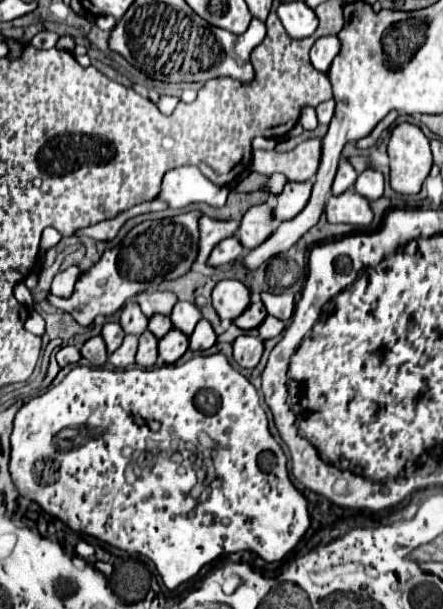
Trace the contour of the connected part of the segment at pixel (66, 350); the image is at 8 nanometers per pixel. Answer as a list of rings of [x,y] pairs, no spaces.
[[[68,345],[68,347],[62,347],[58,353],[56,353],[56,359],[58,359],[58,365],[60,367],[66,367],[66,365],[70,365],[70,363],[78,363],[80,361],[80,349],[76,349],[76,347],[72,347],[72,345]]]

